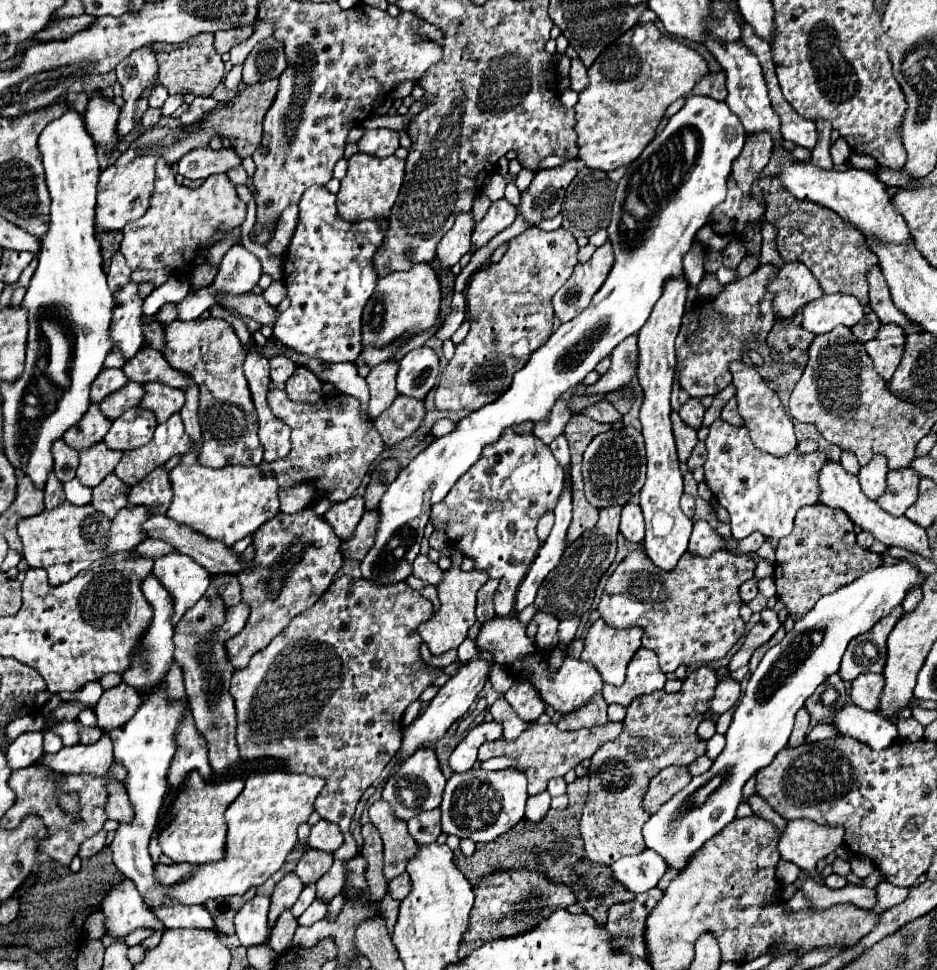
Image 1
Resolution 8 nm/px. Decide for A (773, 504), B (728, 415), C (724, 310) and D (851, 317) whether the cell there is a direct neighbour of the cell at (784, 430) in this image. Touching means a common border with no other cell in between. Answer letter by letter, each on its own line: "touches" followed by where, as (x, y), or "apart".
A: touches (763, 449)
B: touches (738, 411)
C: touches (730, 368)
D: apart

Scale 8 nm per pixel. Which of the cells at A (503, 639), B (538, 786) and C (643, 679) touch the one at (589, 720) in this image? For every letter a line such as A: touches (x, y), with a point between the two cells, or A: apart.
A: touches (582, 706)
B: touches (581, 728)
C: touches (603, 697)

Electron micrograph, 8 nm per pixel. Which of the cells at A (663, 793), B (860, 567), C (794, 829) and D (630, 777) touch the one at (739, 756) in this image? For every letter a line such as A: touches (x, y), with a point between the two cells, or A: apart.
A: touches (672, 796)
B: touches (837, 589)
C: apart
D: touches (642, 834)

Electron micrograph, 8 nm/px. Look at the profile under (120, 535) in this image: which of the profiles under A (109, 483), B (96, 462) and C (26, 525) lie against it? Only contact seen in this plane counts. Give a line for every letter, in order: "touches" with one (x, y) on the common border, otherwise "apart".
A: touches (119, 511)
B: apart
C: touches (105, 537)

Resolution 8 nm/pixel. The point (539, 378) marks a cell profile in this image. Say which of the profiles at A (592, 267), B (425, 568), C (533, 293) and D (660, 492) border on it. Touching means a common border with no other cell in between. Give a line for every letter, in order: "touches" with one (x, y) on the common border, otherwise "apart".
A: touches (599, 287)
B: touches (413, 563)
C: touches (514, 374)
D: touches (658, 300)

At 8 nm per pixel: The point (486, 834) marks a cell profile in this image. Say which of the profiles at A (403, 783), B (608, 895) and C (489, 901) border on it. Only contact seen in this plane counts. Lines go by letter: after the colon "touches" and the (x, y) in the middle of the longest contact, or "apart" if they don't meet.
A: touches (443, 792)
B: touches (500, 835)
C: apart

